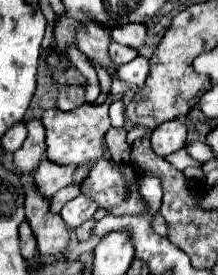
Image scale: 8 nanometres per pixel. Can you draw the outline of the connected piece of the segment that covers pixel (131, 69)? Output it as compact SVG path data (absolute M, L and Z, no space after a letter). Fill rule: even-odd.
M137 56L137 58L133 58L131 62L119 66L119 68L117 68L117 76L119 76L121 80L131 82L131 84L137 84L137 86L141 88L141 86L145 84L145 80L147 80L149 68L151 68L149 58L145 58L145 56Z

